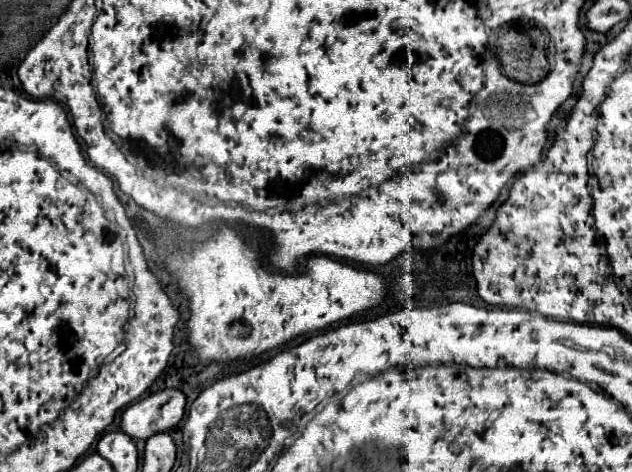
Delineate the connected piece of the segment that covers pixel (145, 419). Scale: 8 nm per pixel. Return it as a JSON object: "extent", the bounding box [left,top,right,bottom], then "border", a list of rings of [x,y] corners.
{"extent":[120,389,186,439],"border":[[[164,389],[134,405],[120,417],[120,429],[130,439],[150,439],[156,433],[168,431],[184,417],[186,397],[178,389]]]}

